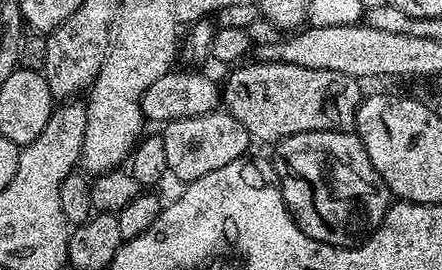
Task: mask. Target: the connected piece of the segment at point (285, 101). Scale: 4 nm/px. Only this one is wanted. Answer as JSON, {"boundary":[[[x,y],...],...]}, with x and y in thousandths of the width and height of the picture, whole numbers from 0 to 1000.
{"boundary":[[[588,226],[548,230],[543,241],[529,244],[527,263],[518,278],[518,296],[505,307],[505,396],[518,415],[523,433],[532,433],[532,448],[541,448],[541,463],[550,463],[550,478],[559,478],[566,519],[590,530],[611,530],[624,537],[636,519],[658,507],[667,493],[695,493],[697,485],[799,485],[808,467],[808,407],[821,363],[819,311],[810,296],[785,285],[776,270],[758,270],[749,256],[695,256],[695,241],[658,241],[656,233],[595,233]]]}

